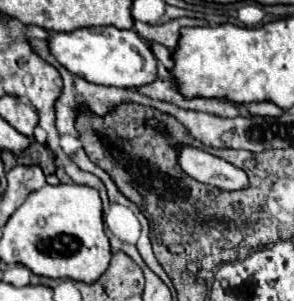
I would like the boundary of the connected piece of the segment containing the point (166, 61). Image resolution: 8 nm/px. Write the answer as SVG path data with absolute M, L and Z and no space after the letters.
M149 42L149 48L153 52L153 56L165 66L165 68L171 68L171 52L167 48L163 48L161 44L155 44L155 42Z

